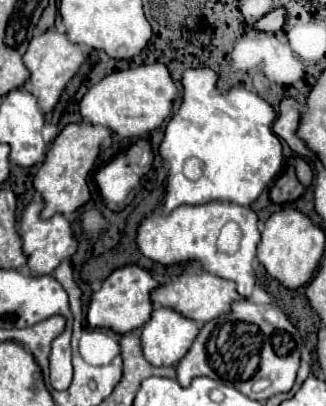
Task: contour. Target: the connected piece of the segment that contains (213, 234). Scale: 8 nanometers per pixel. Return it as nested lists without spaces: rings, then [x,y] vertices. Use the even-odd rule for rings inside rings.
[[[210,201],[204,205],[182,205],[174,209],[172,213],[150,213],[142,219],[138,227],[138,249],[142,255],[150,257],[156,263],[172,265],[180,261],[198,261],[204,271],[218,275],[222,279],[234,281],[238,287],[238,293],[244,297],[250,297],[256,275],[254,275],[254,259],[256,259],[256,245],[260,241],[258,231],[258,215],[248,205],[238,203],[224,203],[224,201]],[[226,221],[236,221],[242,227],[242,241],[234,255],[220,255],[216,249],[216,239],[220,233],[220,227]]]

